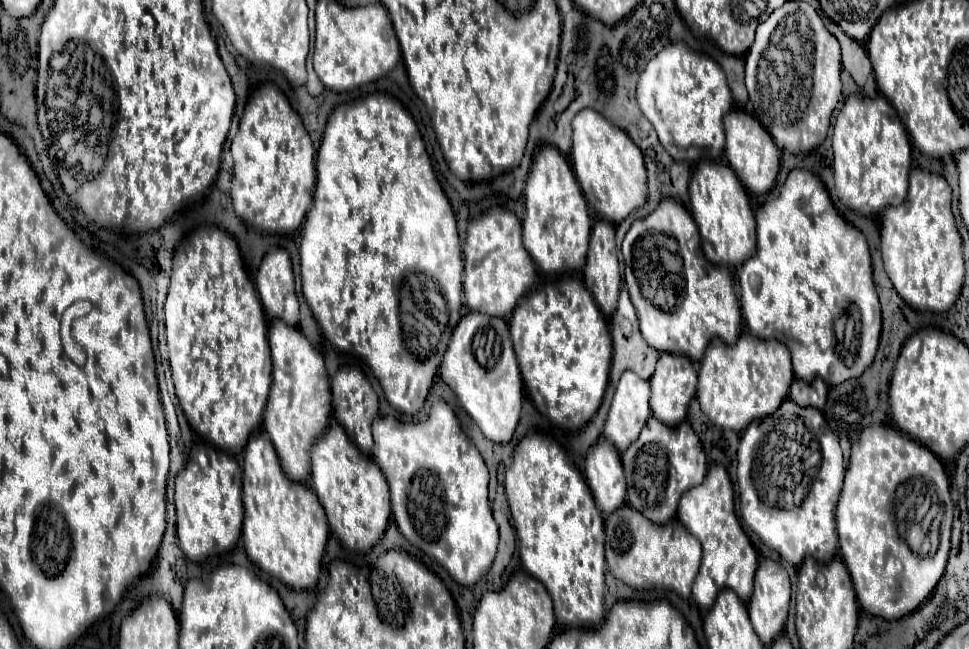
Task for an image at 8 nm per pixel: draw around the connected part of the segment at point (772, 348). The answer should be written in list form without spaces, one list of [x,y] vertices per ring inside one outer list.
[[[753,335],[739,337],[735,345],[711,341],[699,369],[697,399],[715,427],[743,431],[751,421],[771,415],[781,405],[793,379],[791,353],[781,341],[765,341]]]

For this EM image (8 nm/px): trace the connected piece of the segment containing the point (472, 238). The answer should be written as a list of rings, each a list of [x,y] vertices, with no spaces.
[[[491,207],[469,221],[467,239],[463,245],[465,261],[465,303],[471,311],[481,311],[495,317],[509,315],[517,301],[531,289],[535,281],[535,265],[521,241],[521,221],[505,207]]]

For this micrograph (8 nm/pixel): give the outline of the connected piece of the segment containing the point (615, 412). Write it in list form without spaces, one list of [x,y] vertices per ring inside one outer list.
[[[623,373],[619,385],[617,385],[617,391],[615,391],[615,397],[611,401],[611,409],[609,409],[609,415],[607,415],[607,421],[605,421],[605,427],[603,427],[603,437],[609,439],[621,453],[639,437],[643,425],[647,423],[647,419],[651,417],[651,407],[649,407],[649,381],[643,381],[637,373]]]

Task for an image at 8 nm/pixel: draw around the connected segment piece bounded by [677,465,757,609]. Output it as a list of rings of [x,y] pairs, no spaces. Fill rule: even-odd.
[[[709,465],[707,481],[683,493],[677,517],[703,545],[703,563],[693,583],[693,597],[697,605],[701,609],[711,609],[715,595],[725,587],[733,589],[739,599],[749,599],[753,589],[753,575],[757,569],[757,553],[735,517],[733,485],[723,465]]]

